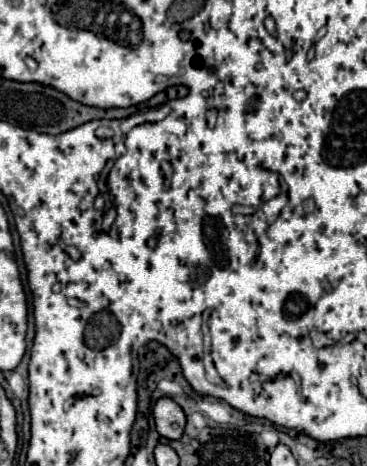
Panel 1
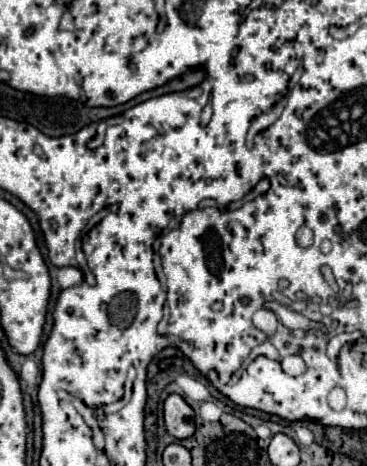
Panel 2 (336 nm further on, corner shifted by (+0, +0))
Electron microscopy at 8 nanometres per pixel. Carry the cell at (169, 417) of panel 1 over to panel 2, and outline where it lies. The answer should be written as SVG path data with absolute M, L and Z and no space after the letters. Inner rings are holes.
M170 395L164 401L164 421L168 433L176 439L186 439L194 433L194 411L180 395Z

